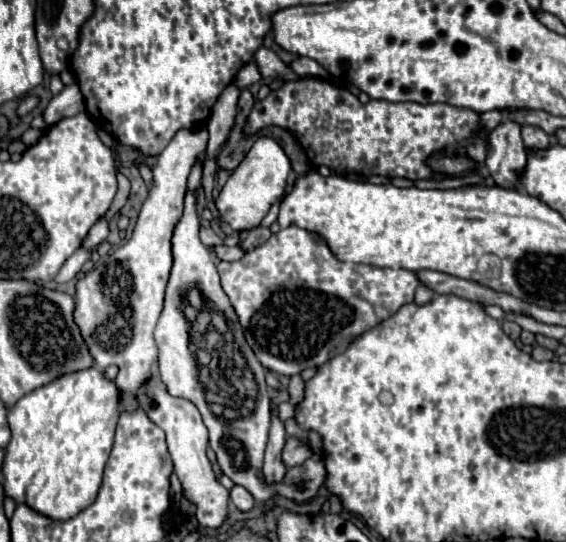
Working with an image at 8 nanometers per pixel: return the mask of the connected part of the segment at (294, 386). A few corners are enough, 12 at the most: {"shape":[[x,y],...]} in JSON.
{"shape":[[291,376],[289,404],[303,400],[301,376]]}

